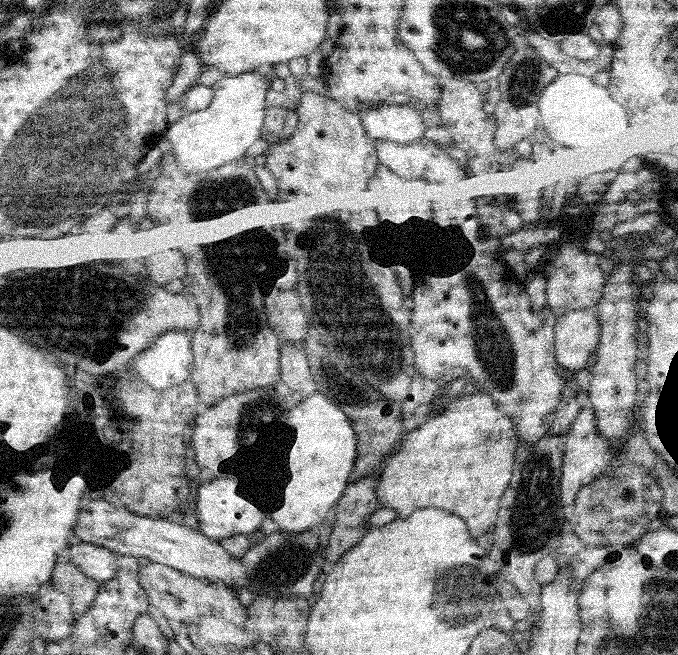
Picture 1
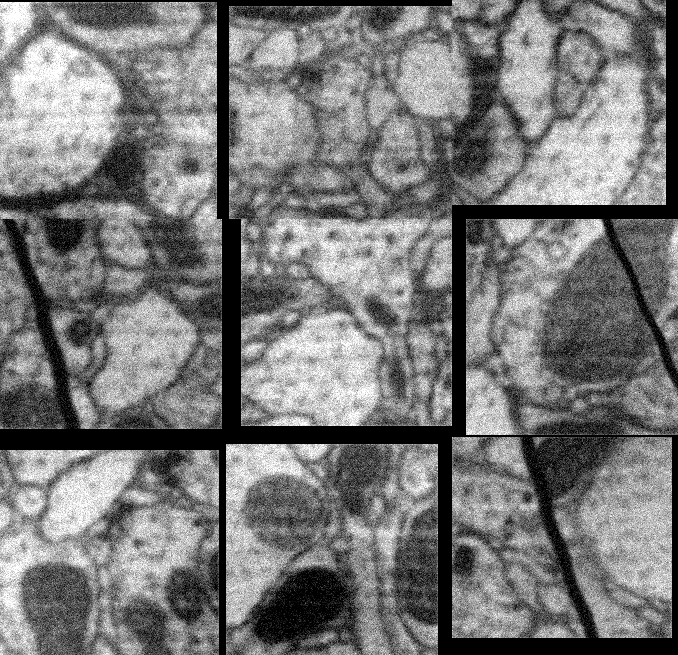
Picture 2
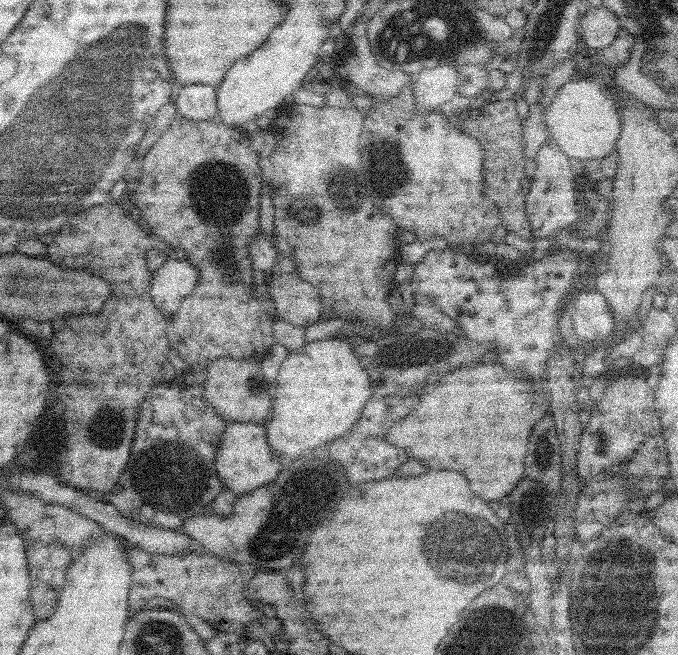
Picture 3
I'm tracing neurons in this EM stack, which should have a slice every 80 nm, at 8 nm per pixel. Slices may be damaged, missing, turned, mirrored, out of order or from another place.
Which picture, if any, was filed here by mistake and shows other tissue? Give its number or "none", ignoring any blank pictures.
none

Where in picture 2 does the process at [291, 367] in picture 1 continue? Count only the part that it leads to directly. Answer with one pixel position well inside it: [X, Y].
[120, 280]

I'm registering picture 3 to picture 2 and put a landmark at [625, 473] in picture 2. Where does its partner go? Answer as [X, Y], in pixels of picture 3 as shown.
[340, 538]

